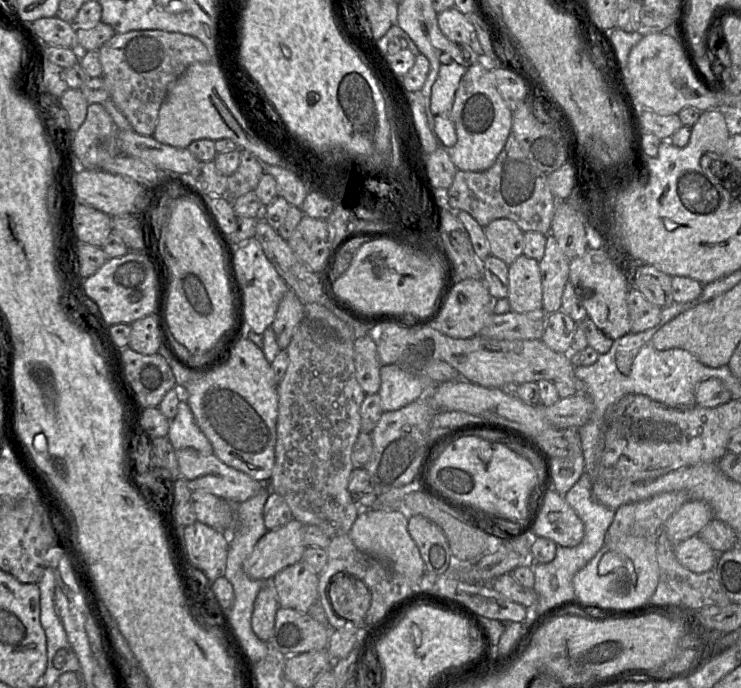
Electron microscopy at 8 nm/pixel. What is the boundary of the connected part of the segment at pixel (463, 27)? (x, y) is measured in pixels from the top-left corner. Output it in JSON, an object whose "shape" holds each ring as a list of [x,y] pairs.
{"shape":[[[455,7],[437,14],[437,23],[442,34],[451,42],[468,46],[482,59],[482,48],[472,24]]]}

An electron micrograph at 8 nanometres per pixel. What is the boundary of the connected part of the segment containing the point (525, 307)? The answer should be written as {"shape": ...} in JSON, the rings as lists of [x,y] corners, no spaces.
{"shape":[[[525,255],[508,266],[508,299],[511,311],[527,313],[542,310],[539,262]]]}

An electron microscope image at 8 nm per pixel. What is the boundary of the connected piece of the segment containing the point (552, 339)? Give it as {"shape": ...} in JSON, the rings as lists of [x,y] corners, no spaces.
{"shape":[[[556,311],[546,316],[546,327],[540,340],[558,353],[570,354],[575,329],[576,322],[572,318],[563,311]]]}

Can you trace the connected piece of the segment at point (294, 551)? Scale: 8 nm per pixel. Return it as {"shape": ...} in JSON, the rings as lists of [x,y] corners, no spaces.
{"shape":[[[295,518],[286,525],[269,530],[259,539],[245,561],[245,571],[252,579],[271,581],[288,566],[302,561],[306,550],[303,527]]]}

